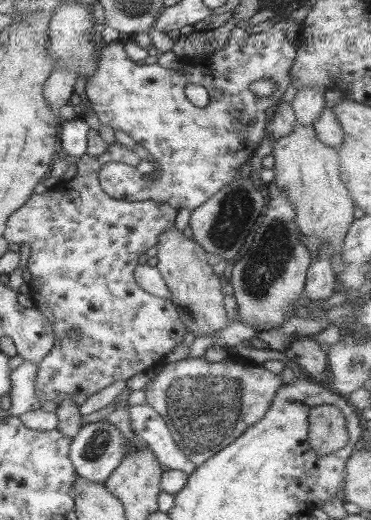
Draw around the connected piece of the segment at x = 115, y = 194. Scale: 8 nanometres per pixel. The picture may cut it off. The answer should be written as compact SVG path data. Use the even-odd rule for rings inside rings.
M287 23L267 24L256 30L256 35L250 38L252 31L235 27L231 31L228 45L221 50L197 59L183 59L181 69L165 69L157 62L155 64L137 65L125 56L124 46L117 41L100 51L99 67L86 83L86 94L91 107L97 113L98 121L109 125L115 131L127 133L131 139L139 143L153 155L154 162L159 163L158 177L147 179L137 171L137 166L121 162L107 162L99 170L99 180L102 191L116 200L134 202L139 200L167 203L176 210L190 209L202 206L212 195L226 187L240 173L247 160L252 159L263 137L266 135L267 116L265 111L275 105L283 97L289 83L290 69L297 58L297 47L287 39ZM253 40L255 49L248 49L247 42ZM259 79L270 79L276 83L276 89L271 96L258 97L249 88L251 83ZM193 83L207 88L209 105L195 107L185 95L185 86Z

